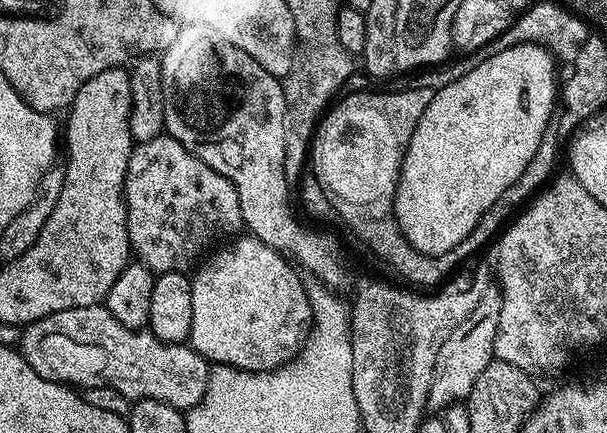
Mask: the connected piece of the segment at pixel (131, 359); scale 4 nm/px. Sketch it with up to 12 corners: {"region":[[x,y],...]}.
{"region":[[104,303],[24,325],[31,370],[193,408],[210,361]]}

